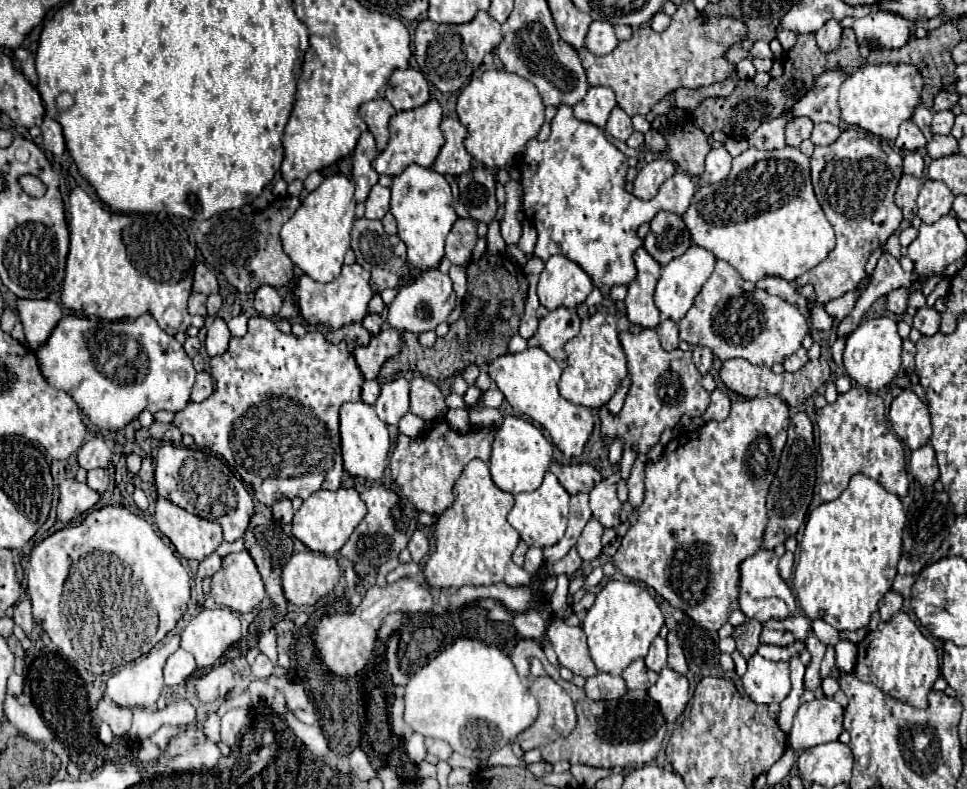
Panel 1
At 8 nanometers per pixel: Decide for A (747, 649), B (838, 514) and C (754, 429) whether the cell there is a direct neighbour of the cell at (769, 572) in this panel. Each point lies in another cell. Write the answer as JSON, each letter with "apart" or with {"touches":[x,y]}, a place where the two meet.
{"A":{"touches":[754,619]},"B":{"touches":[794,595]},"C":{"touches":[738,575]}}

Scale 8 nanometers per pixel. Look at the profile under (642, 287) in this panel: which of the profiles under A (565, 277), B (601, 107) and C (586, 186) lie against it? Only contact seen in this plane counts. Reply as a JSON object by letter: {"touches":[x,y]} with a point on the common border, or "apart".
{"A":"apart","B":"apart","C":{"touches":[634,265]}}

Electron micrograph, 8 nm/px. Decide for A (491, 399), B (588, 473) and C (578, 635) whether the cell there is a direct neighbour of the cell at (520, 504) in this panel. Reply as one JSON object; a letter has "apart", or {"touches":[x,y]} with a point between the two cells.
{"A":"apart","B":{"touches":[561,484]},"C":"apart"}

